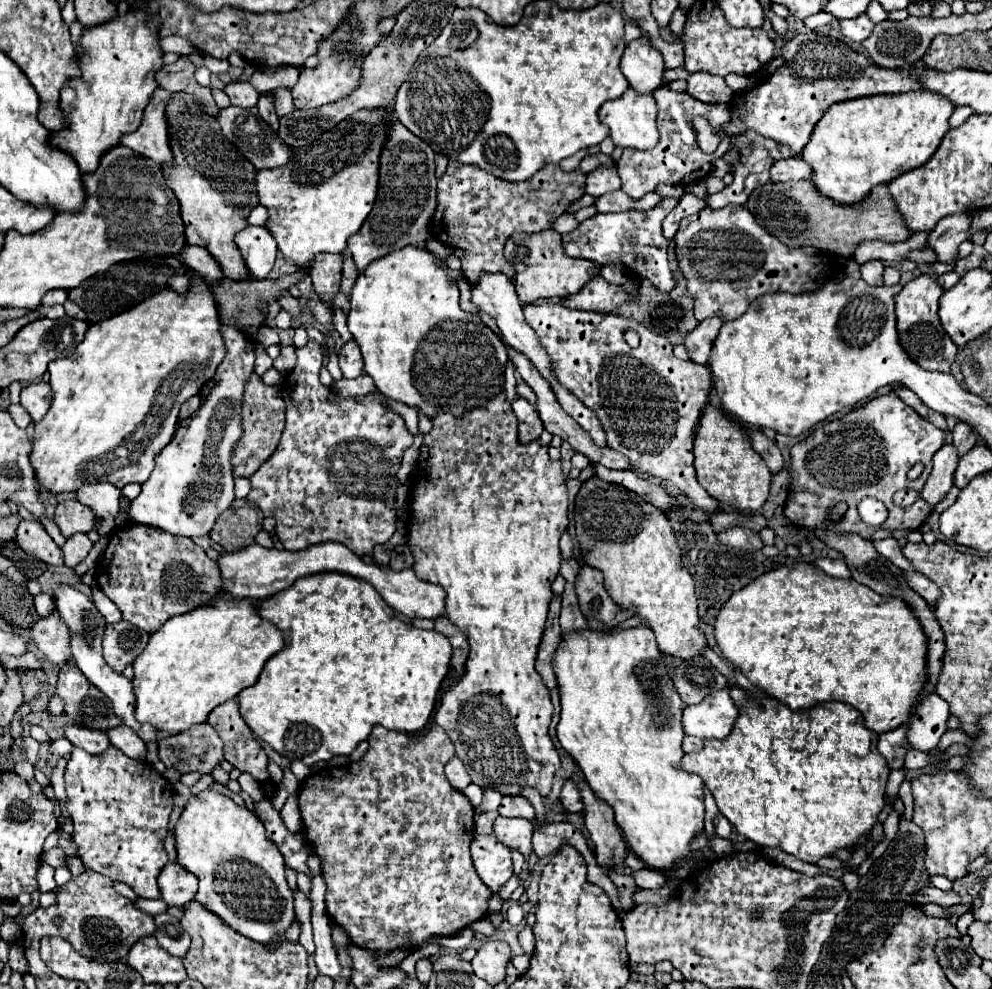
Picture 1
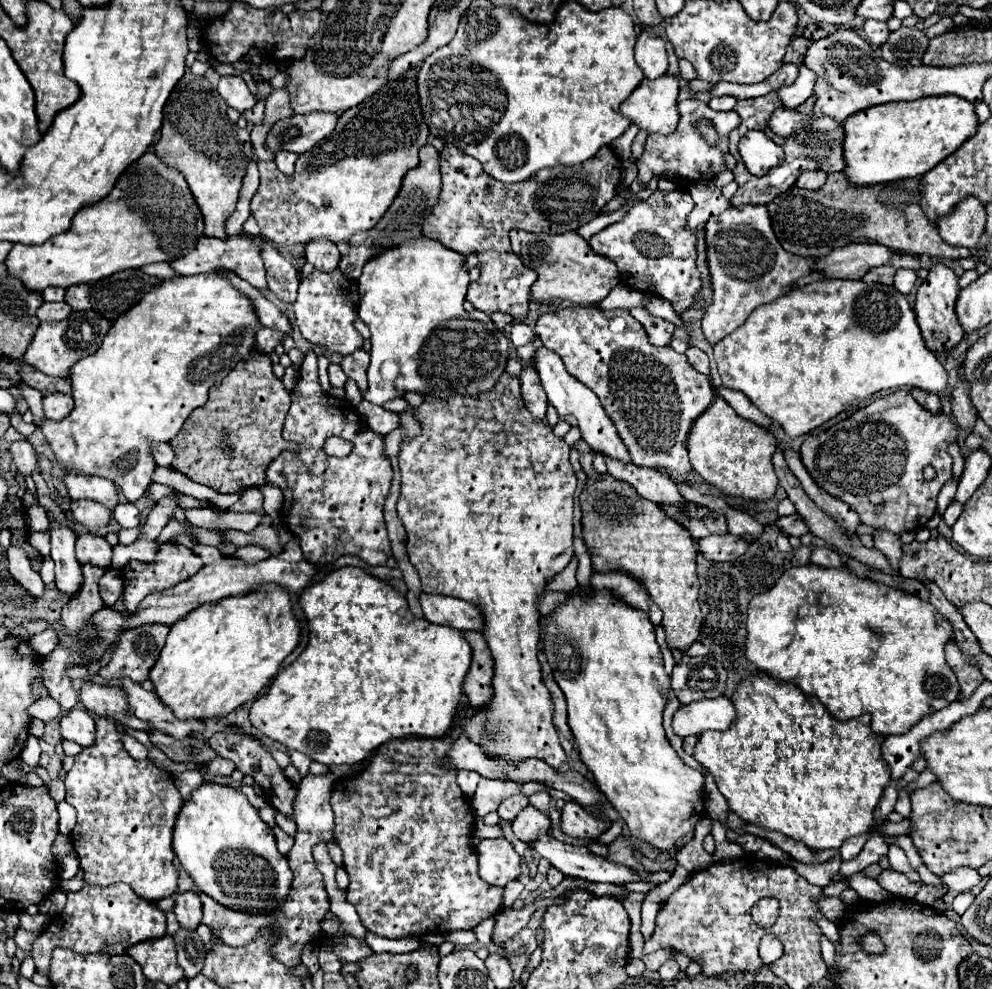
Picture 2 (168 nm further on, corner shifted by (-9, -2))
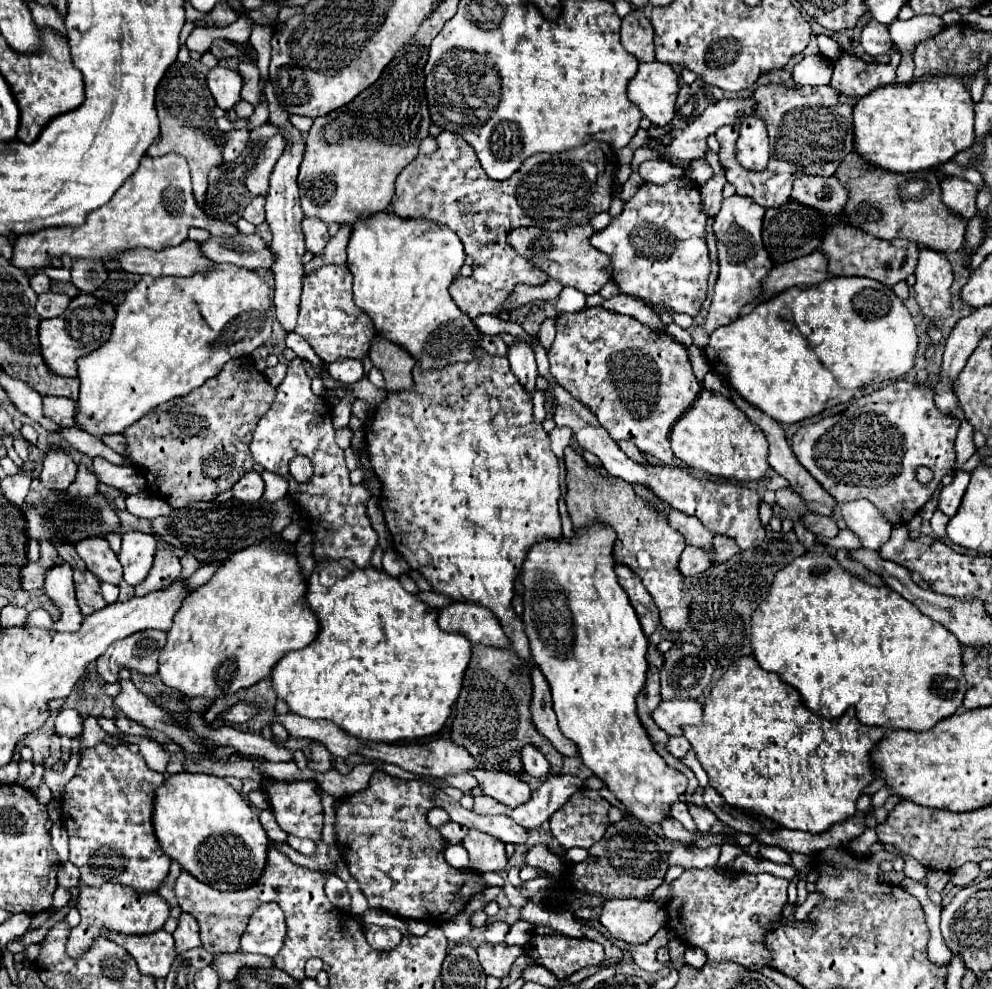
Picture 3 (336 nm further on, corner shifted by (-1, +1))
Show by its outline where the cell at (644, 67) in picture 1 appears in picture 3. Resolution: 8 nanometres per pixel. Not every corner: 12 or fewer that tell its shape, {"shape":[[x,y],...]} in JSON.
{"shape":[[644,10],[622,18],[622,46],[654,60],[654,30]]}

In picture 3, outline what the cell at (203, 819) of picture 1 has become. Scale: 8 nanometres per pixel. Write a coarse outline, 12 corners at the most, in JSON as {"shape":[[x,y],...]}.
{"shape":[[168,774],[152,822],[164,854],[246,890],[270,840],[224,778]]}

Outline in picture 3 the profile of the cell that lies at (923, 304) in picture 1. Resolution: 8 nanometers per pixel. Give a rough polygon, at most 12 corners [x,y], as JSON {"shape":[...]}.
{"shape":[[922,248],[916,300],[940,322],[952,314],[954,272],[944,254]]}

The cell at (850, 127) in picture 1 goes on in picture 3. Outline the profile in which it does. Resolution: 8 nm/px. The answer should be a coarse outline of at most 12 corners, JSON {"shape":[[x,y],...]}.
{"shape":[[964,82],[876,88],[854,106],[862,158],[918,172],[974,144]]}

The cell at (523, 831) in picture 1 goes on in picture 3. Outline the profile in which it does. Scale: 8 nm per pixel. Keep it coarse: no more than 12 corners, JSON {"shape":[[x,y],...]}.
{"shape":[[572,774],[548,778],[512,810],[522,828],[538,828],[582,788]]}

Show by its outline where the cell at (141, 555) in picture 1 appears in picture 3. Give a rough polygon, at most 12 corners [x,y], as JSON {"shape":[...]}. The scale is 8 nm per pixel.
{"shape":[[170,550],[156,552],[148,578],[136,594],[164,590],[180,578],[180,560]]}

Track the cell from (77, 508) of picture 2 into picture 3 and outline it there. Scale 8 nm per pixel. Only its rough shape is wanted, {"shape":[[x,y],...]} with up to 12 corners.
{"shape":[[84,464],[66,490],[70,496],[94,496],[98,478]]}

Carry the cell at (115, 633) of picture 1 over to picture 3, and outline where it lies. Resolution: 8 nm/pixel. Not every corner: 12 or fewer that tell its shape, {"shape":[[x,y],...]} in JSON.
{"shape":[[136,632],[112,644],[98,672],[116,682],[122,666],[158,672],[166,632]]}

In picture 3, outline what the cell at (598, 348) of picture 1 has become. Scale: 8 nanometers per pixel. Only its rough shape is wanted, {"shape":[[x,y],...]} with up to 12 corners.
{"shape":[[596,306],[556,318],[556,382],[672,464],[686,346]]}

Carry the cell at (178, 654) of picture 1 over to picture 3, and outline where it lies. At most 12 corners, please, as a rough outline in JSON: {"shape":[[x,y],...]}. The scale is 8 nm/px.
{"shape":[[294,544],[188,594],[158,674],[220,698],[318,636]]}

